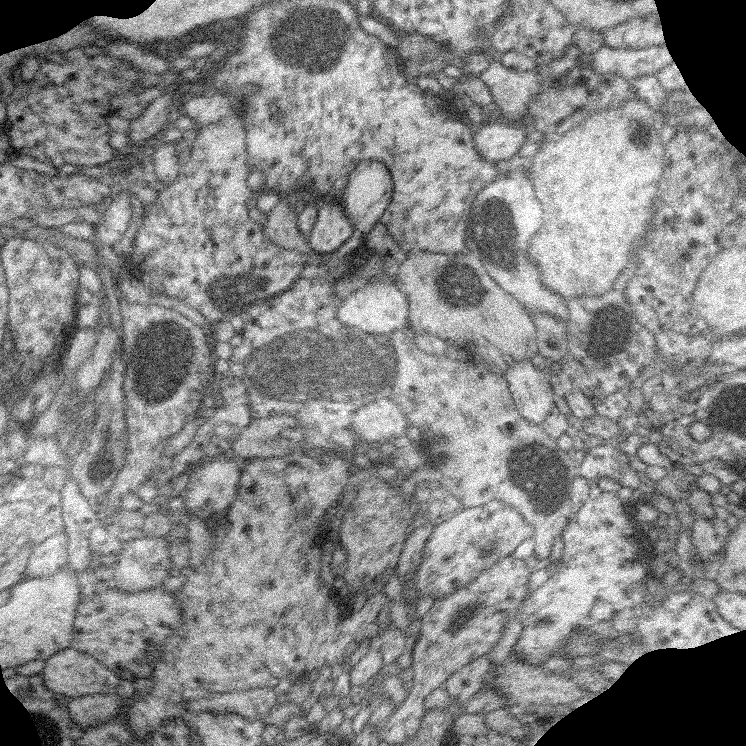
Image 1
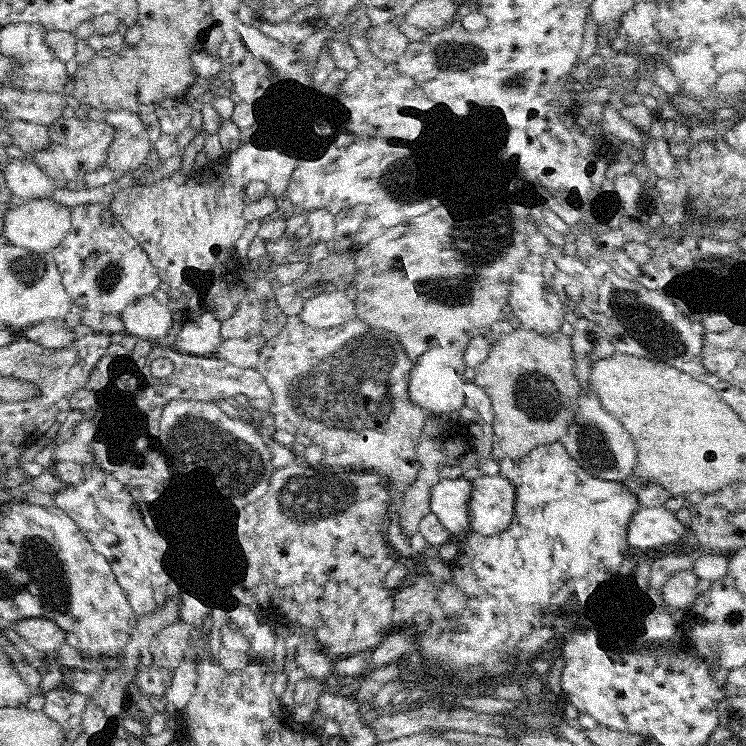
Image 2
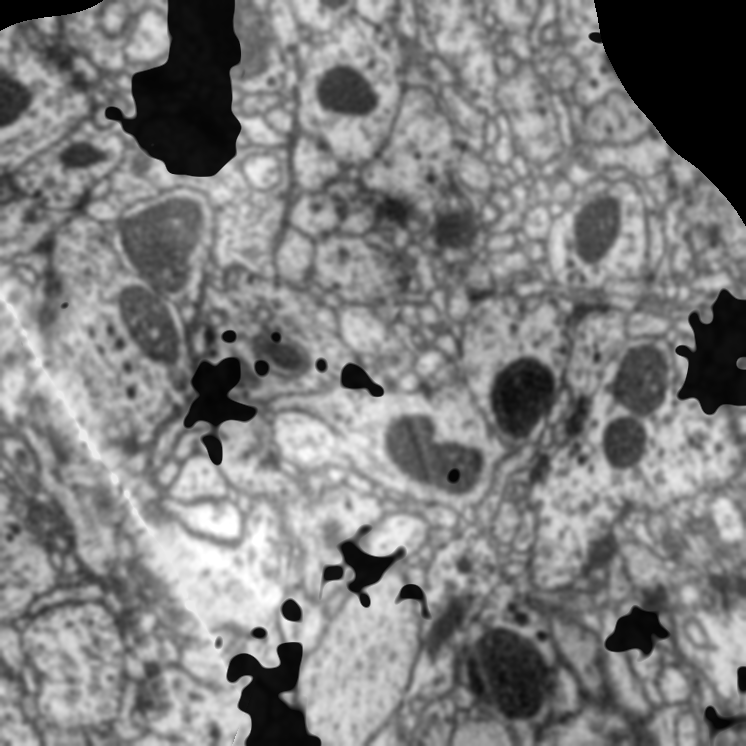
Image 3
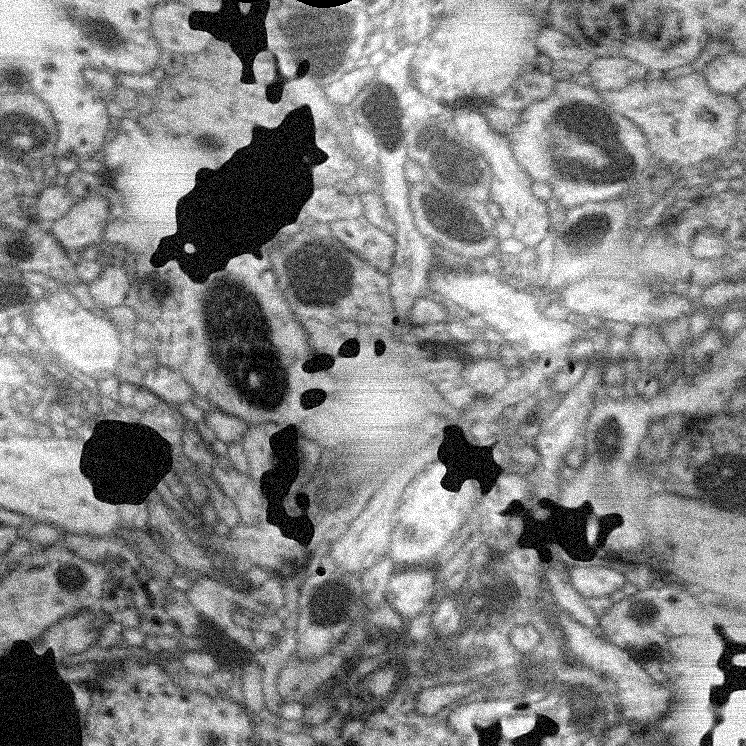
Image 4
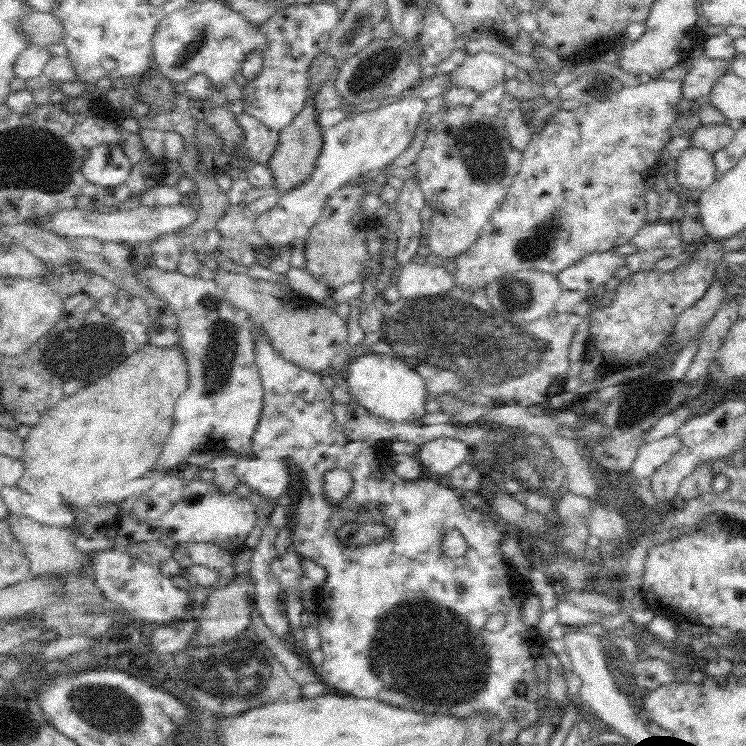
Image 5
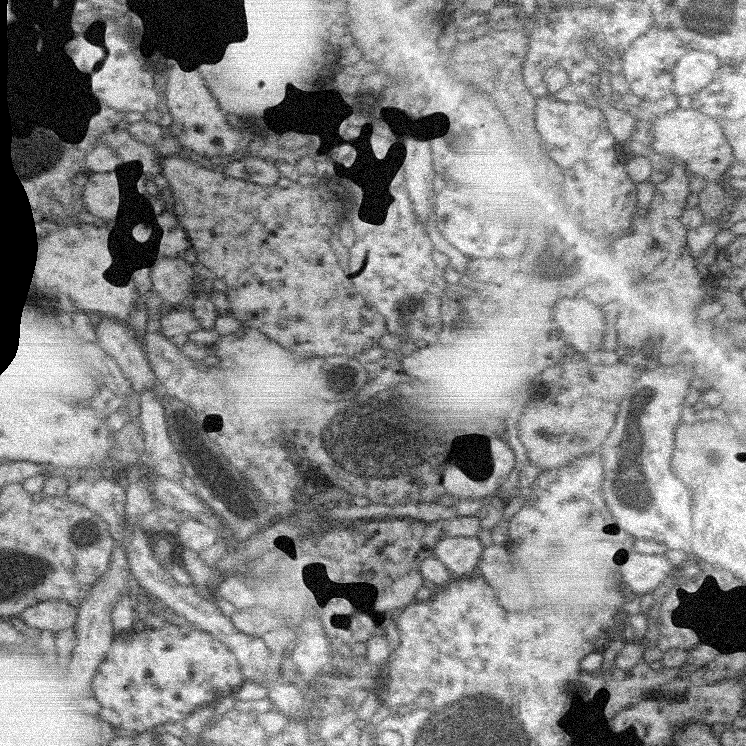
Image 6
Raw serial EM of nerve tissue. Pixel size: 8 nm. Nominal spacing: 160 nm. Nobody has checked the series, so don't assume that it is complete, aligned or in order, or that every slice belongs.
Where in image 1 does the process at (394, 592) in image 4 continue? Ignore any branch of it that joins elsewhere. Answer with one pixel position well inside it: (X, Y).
(327, 232)

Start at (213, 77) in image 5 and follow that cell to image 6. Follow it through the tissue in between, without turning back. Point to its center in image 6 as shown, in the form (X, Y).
(690, 141)

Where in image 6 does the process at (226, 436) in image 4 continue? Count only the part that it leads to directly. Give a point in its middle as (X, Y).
(251, 351)

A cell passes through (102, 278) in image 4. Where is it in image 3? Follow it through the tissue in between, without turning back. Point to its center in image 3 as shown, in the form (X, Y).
(312, 166)

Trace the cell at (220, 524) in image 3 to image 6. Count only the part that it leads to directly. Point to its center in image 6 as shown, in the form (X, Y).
(513, 592)

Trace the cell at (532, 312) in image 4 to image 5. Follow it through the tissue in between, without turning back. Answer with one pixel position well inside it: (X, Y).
(358, 147)

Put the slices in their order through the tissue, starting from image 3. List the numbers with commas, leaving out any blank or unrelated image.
3, 2, 1, 6, 5, 4

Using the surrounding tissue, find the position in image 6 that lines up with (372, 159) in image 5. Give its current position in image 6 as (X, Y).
(486, 252)

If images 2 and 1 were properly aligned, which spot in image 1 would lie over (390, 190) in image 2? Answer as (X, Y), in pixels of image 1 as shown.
(471, 547)

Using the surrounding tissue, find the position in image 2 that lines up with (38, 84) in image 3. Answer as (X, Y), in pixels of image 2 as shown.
(26, 538)

